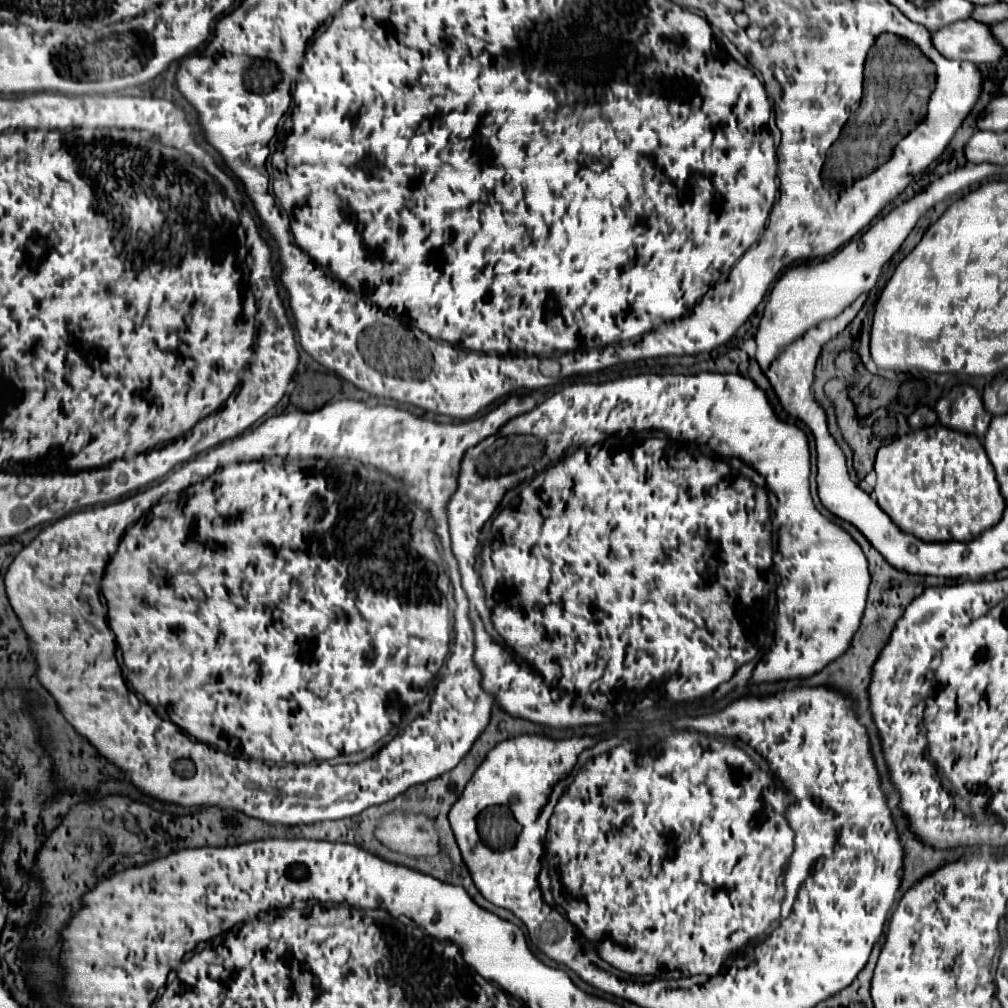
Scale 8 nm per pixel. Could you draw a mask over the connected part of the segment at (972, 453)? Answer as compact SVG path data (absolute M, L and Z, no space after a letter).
M942 424L912 430L890 444L884 444L876 454L874 470L878 474L874 488L878 506L892 518L896 526L900 526L908 534L918 536L920 540L928 542L974 540L976 536L980 536L980 532L992 528L1002 518L1002 512L1006 508L1004 498L1000 494L1000 486L996 482L994 468L980 440L972 434L944 428Z

